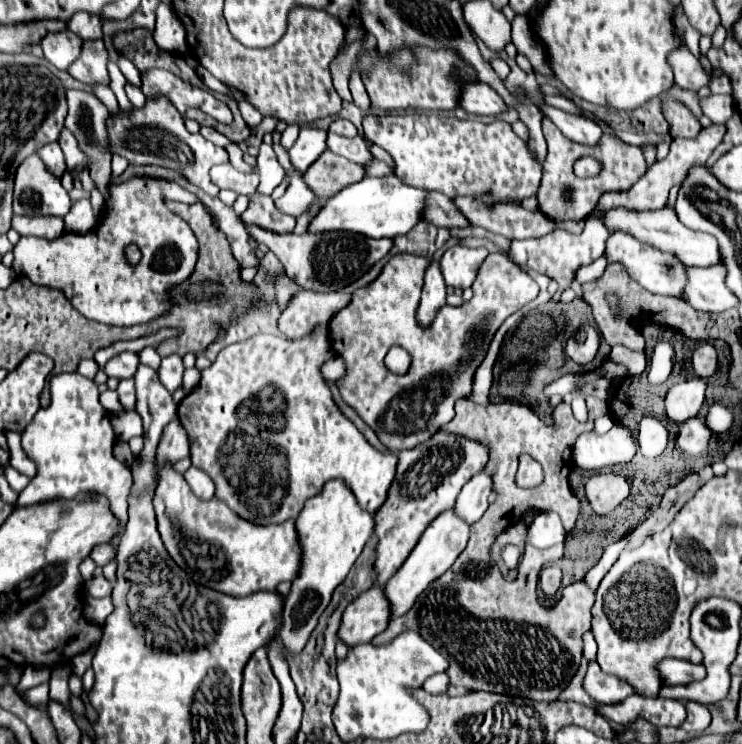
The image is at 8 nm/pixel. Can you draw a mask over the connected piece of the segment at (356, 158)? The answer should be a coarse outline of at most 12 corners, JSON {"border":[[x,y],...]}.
{"border":[[328,132],[328,148],[360,166],[374,160],[360,136]]}

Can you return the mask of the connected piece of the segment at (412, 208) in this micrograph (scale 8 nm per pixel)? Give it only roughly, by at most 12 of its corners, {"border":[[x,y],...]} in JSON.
{"border":[[368,176],[330,198],[310,232],[408,234],[430,190]]}

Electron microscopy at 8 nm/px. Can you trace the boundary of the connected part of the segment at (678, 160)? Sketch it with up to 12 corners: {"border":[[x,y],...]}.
{"border":[[724,124],[696,138],[676,138],[626,192],[606,194],[598,208],[662,208],[668,190],[704,166],[722,142]]}

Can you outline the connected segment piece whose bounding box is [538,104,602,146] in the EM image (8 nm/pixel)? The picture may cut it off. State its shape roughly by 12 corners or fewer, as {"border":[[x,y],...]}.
{"border":[[548,104],[538,108],[560,132],[584,146],[602,138],[598,124]]}

